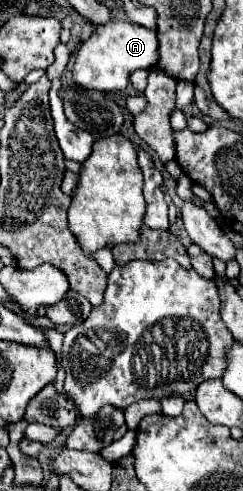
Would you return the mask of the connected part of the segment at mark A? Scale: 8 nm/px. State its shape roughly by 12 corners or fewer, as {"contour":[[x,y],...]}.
{"contour":[[108,20],[80,46],[74,82],[124,90],[158,62],[156,32]]}

